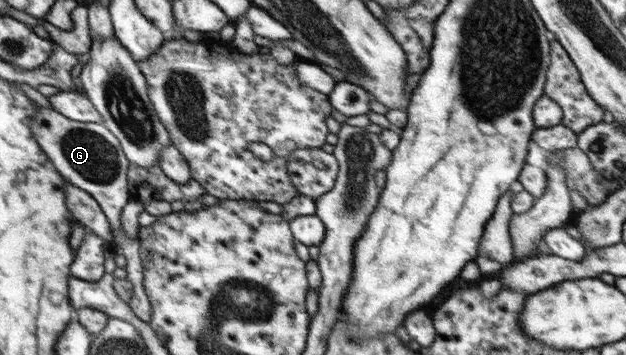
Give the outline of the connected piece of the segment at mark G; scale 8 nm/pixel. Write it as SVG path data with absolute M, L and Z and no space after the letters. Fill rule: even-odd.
M41 105L36 108L30 127L37 144L49 157L49 161L55 166L59 175L66 182L71 182L73 186L91 194L91 198L96 200L103 214L106 214L111 230L113 230L112 245L121 246L118 252L126 258L126 279L133 285L134 295L128 306L139 319L149 323L153 309L143 286L144 268L140 257L141 244L139 240L131 240L125 236L121 220L119 220L123 208L131 201L128 180L130 162L123 152L119 139L103 122L77 122Z

